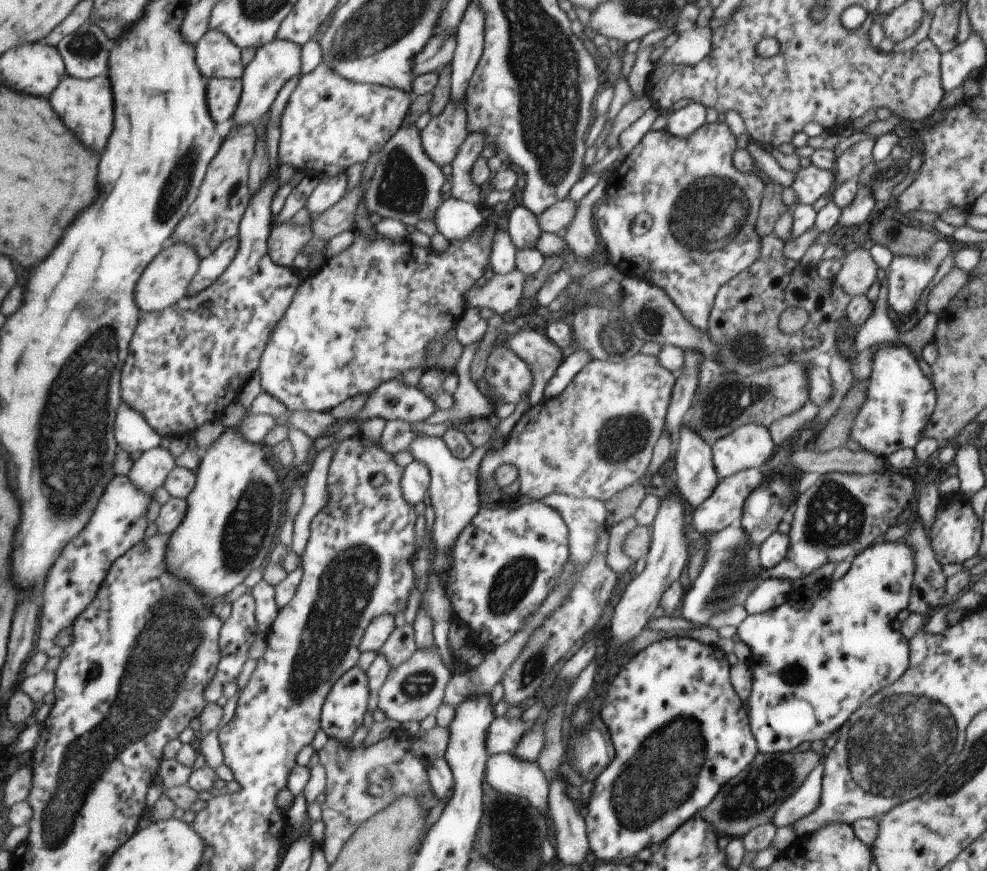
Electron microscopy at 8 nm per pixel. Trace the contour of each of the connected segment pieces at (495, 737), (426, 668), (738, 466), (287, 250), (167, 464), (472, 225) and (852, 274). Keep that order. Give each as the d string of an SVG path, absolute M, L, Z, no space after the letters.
M496 717L487 731L486 748L488 748L488 754L514 752L522 738L528 734L528 724L522 722L521 718Z
M417 648L410 659L389 671L389 676L380 688L378 704L378 709L386 715L386 719L399 722L400 725L412 720L420 723L426 717L435 714L441 706L446 686L453 673L450 673L442 663L437 650L437 648L430 651Z
M746 424L730 435L721 438L717 443L712 444L713 464L716 473L720 478L729 478L737 475L738 472L750 469L751 467L762 468L764 464L774 456L778 447L775 447L772 434L764 426L758 424Z
M296 222L277 225L269 241L269 252L277 264L293 268L298 254L316 237L313 224L296 226Z
M160 446L144 453L128 476L141 492L159 499L158 492L165 490L168 478L176 468L177 459L172 452Z
M451 196L438 206L434 223L438 231L450 241L466 239L484 220L476 204Z
M861 247L844 256L842 260L843 264L835 277L835 284L850 296L866 295L878 276L878 268L870 252L862 250Z

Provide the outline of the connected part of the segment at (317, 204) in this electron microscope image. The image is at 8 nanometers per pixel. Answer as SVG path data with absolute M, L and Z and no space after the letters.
M346 173L327 176L309 199L307 213L311 216L325 214L337 206L348 194L349 179Z

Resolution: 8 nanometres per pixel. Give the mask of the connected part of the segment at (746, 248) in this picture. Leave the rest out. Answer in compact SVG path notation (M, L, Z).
M726 123L704 124L686 139L678 139L665 129L650 130L611 174L606 193L594 210L608 262L625 276L637 276L664 289L684 317L702 331L709 329L720 289L748 269L762 252L754 220L764 184L756 174L740 174L733 164L735 151L737 138Z

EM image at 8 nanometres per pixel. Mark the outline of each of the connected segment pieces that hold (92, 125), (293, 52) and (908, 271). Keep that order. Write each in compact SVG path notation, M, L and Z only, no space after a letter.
M68 75L61 86L53 93L54 108L58 108L58 114L66 124L70 124L70 130L84 140L88 148L94 148L96 152L106 152L108 142L116 130L116 96L111 76L97 77L91 80L83 80Z
M278 39L262 47L257 57L247 66L247 72L242 80L245 82L241 104L237 114L232 118L233 126L242 129L249 125L255 125L262 120L274 106L280 90L288 84L292 76L302 72L302 45L294 42Z
M949 238L937 241L927 252L925 257L894 256L892 263L886 270L888 276L888 304L896 312L896 318L909 317L915 312L916 302L920 300L924 290L928 288L938 272L942 261L955 248L955 243Z

